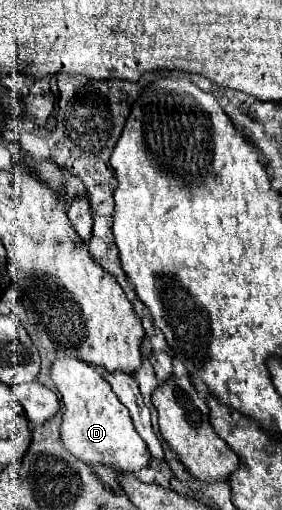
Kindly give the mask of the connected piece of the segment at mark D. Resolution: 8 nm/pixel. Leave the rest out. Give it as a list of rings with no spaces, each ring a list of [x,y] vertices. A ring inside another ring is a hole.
[[[59,358],[53,362],[51,378],[65,404],[61,440],[69,452],[87,464],[103,462],[119,472],[137,472],[147,468],[151,454],[147,444],[133,428],[129,410],[121,404],[109,382],[97,374],[97,370],[77,358]]]

